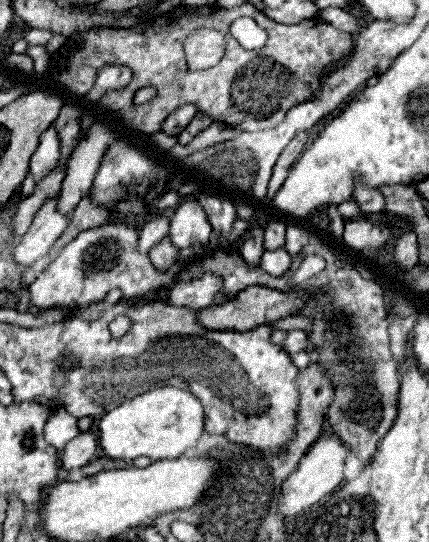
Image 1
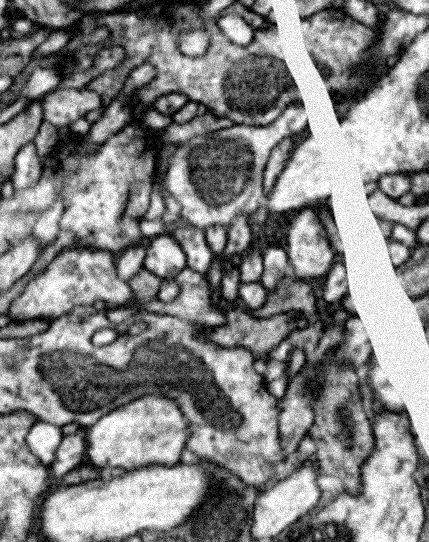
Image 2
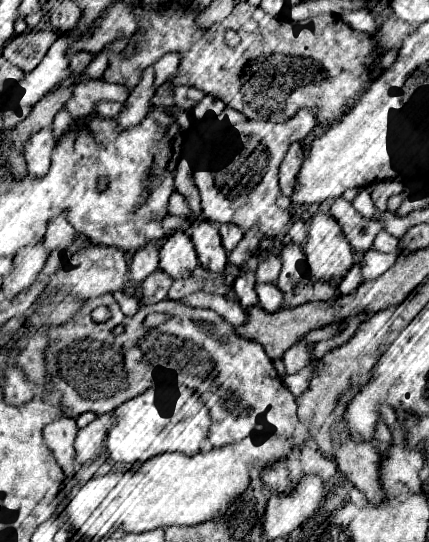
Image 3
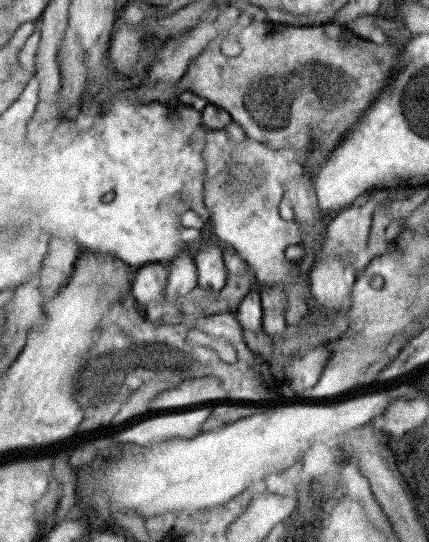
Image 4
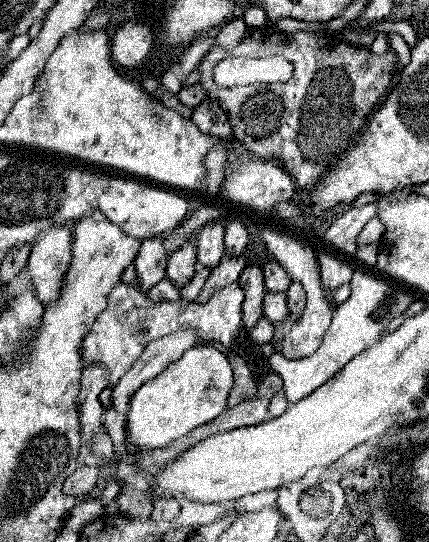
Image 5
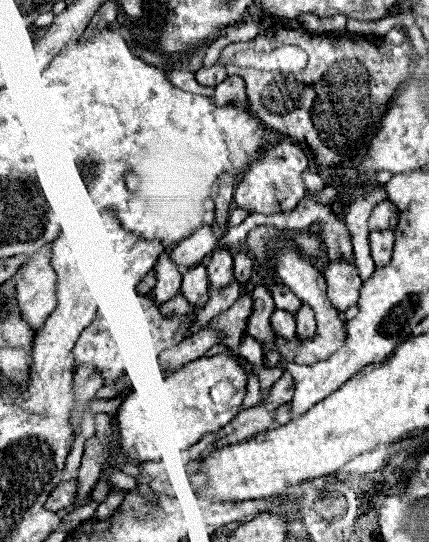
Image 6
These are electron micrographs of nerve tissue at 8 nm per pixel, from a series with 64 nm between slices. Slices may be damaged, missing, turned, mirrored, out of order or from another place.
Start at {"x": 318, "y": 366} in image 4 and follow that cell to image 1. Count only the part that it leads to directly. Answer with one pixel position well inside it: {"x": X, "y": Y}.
{"x": 296, "y": 341}

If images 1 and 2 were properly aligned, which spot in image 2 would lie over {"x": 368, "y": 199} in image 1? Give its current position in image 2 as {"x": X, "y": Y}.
{"x": 387, "y": 183}

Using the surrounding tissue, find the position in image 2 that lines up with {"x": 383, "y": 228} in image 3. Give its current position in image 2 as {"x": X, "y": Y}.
{"x": 400, "y": 222}

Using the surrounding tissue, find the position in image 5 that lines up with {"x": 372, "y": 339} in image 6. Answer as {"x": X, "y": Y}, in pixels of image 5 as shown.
{"x": 362, "y": 326}

